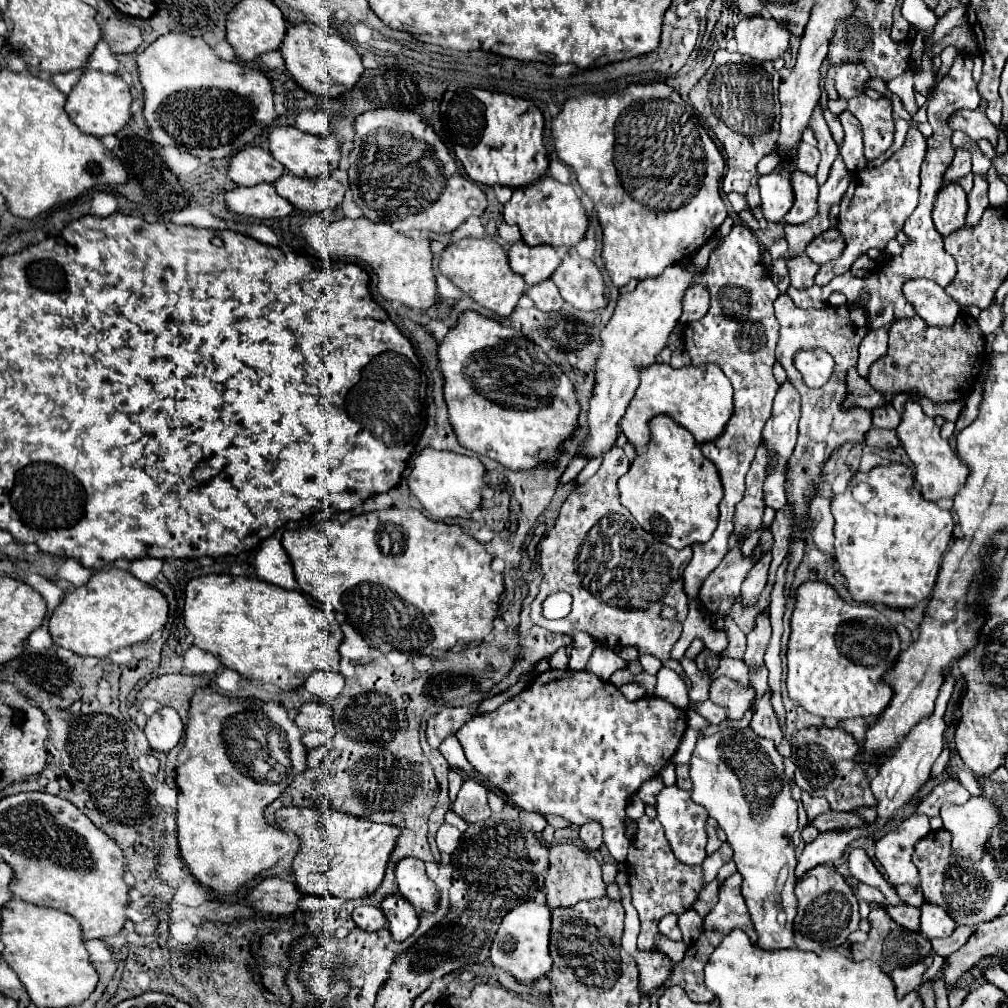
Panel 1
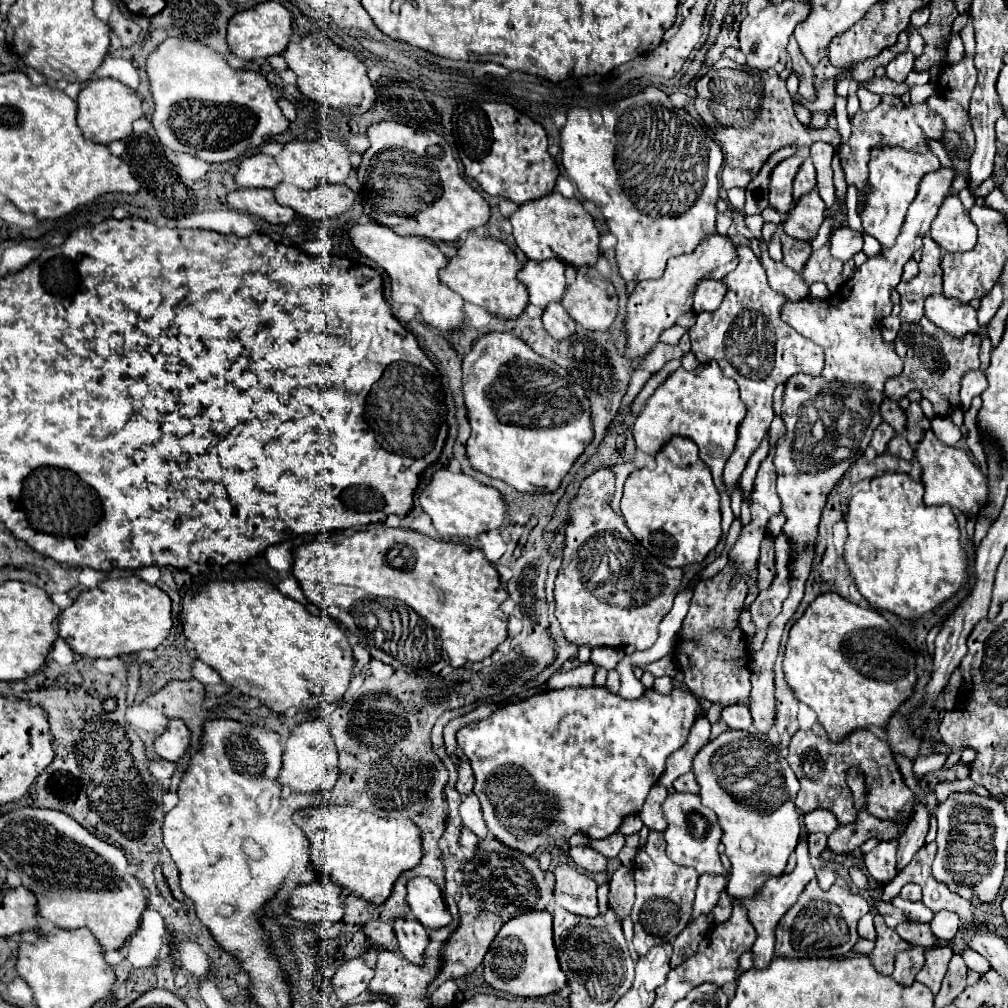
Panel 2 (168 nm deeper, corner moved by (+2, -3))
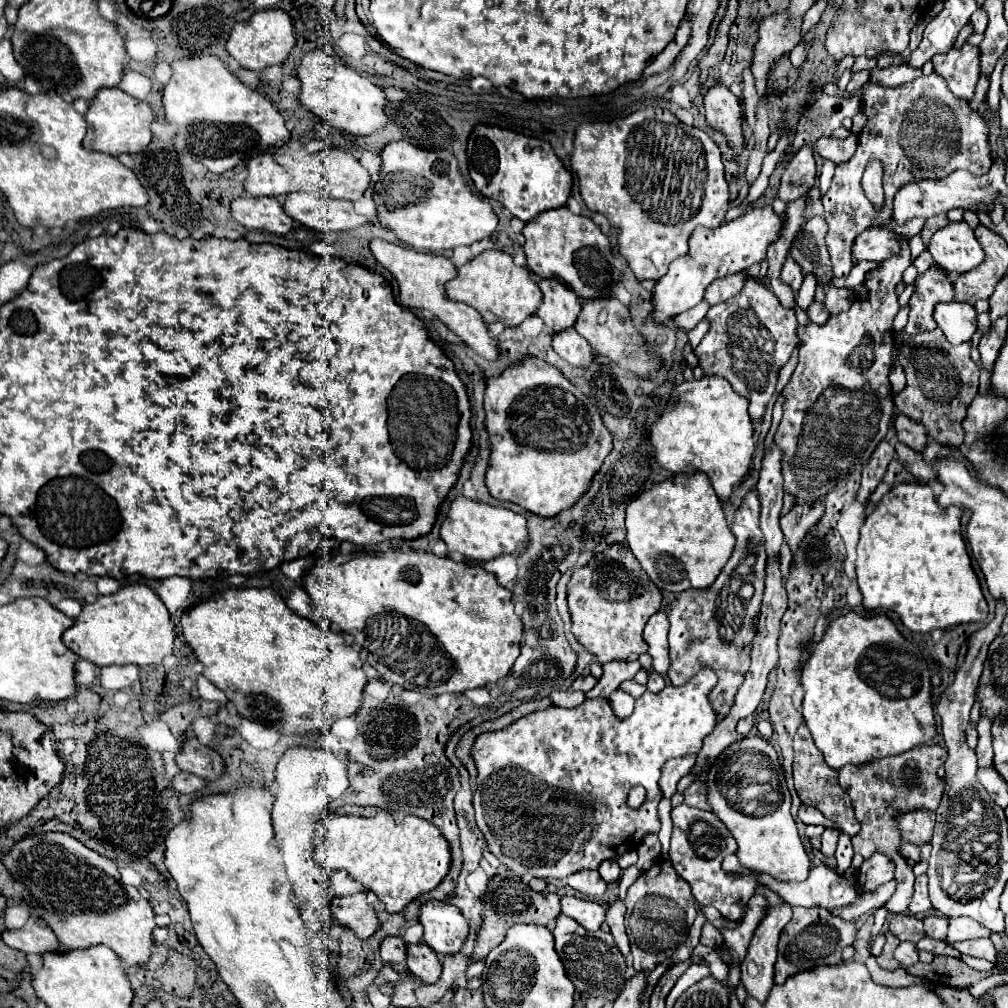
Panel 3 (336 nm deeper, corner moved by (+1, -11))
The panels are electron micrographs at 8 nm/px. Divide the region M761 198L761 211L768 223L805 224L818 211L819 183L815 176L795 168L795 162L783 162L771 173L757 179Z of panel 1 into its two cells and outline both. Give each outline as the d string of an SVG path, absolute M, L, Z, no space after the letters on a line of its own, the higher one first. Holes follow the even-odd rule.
M783 162L771 173L757 179L761 198L761 211L768 223L783 222L786 213L793 206L794 194L791 174L795 162Z
M794 168L791 174L791 185L794 194L793 206L786 213L783 222L794 225L805 224L805 221L814 217L818 211L819 183L815 176L807 175L800 169Z

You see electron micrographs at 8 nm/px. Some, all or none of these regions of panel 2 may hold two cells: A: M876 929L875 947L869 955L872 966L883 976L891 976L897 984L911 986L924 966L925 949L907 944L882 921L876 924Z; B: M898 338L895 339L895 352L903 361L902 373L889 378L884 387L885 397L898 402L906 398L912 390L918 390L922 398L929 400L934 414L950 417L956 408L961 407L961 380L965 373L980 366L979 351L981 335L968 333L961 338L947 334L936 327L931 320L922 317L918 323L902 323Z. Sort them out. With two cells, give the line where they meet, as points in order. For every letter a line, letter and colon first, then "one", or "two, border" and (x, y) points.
A: two, border (911, 947), (903, 949), (894, 958), (891, 975)
B: one

